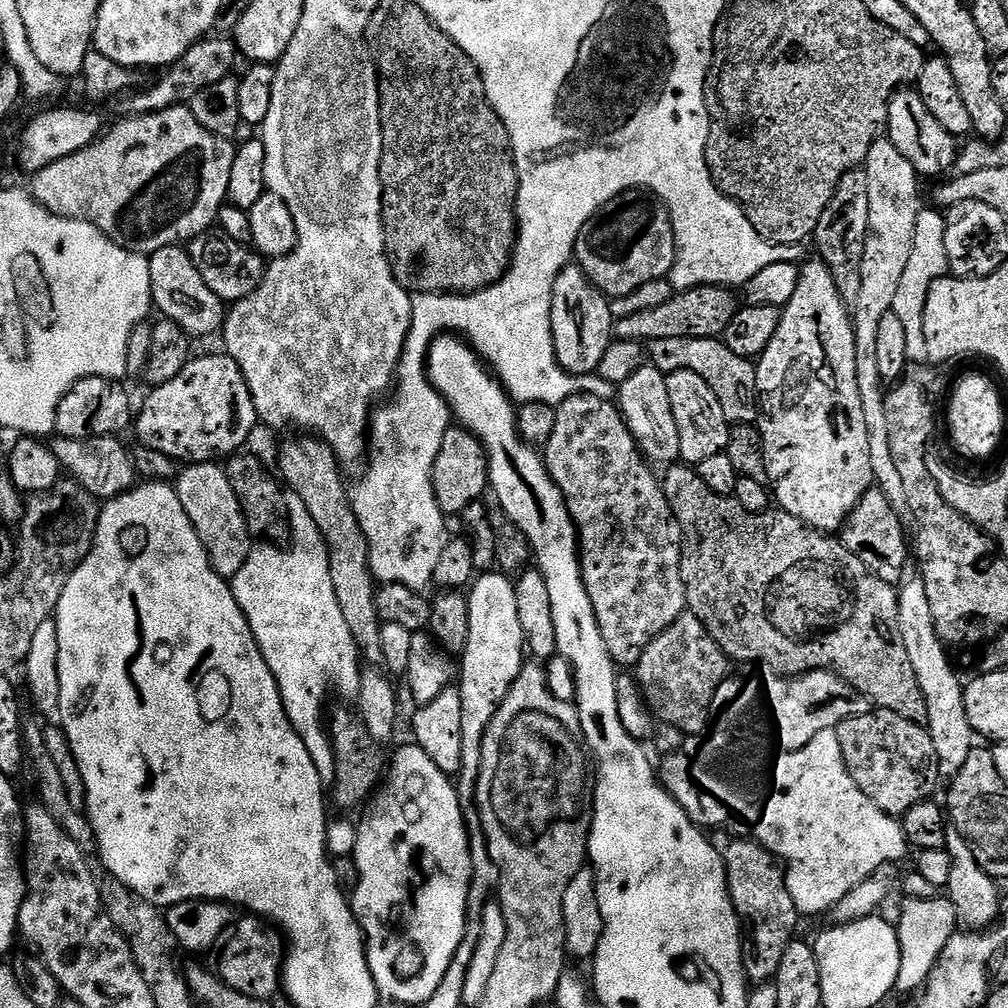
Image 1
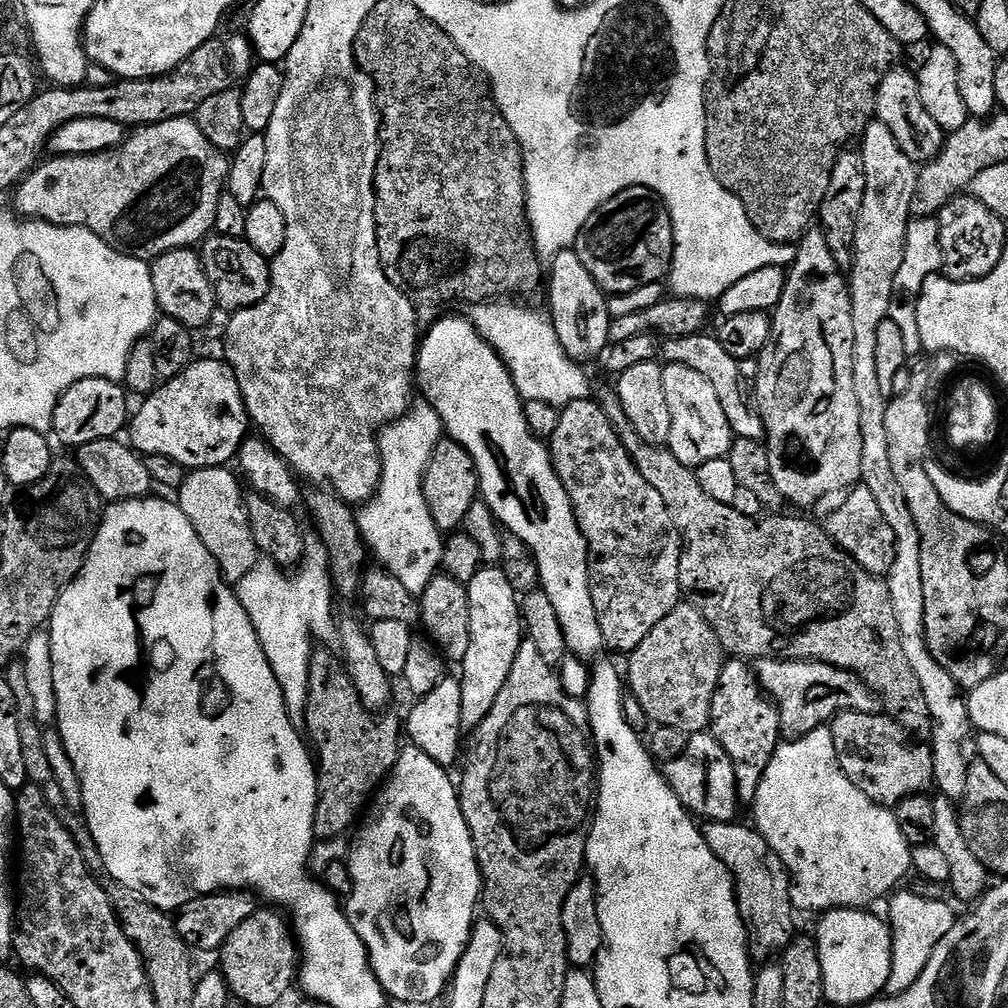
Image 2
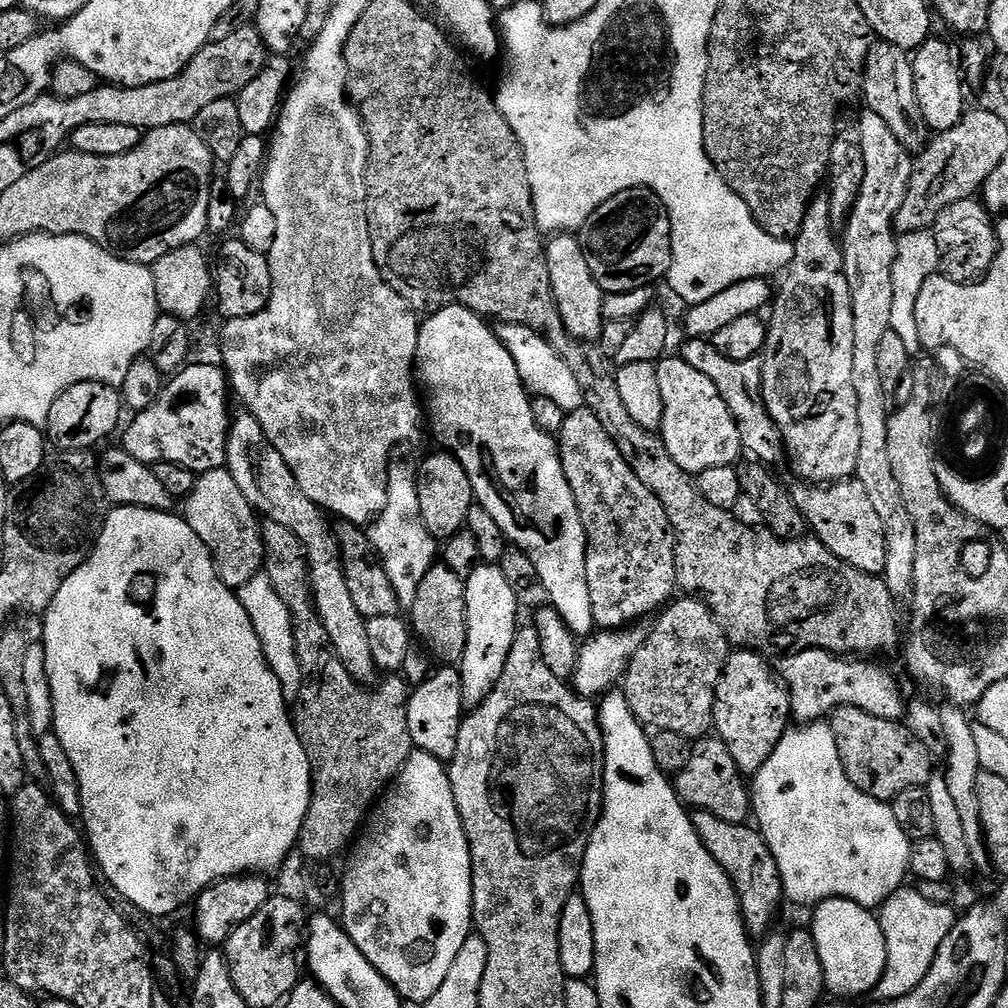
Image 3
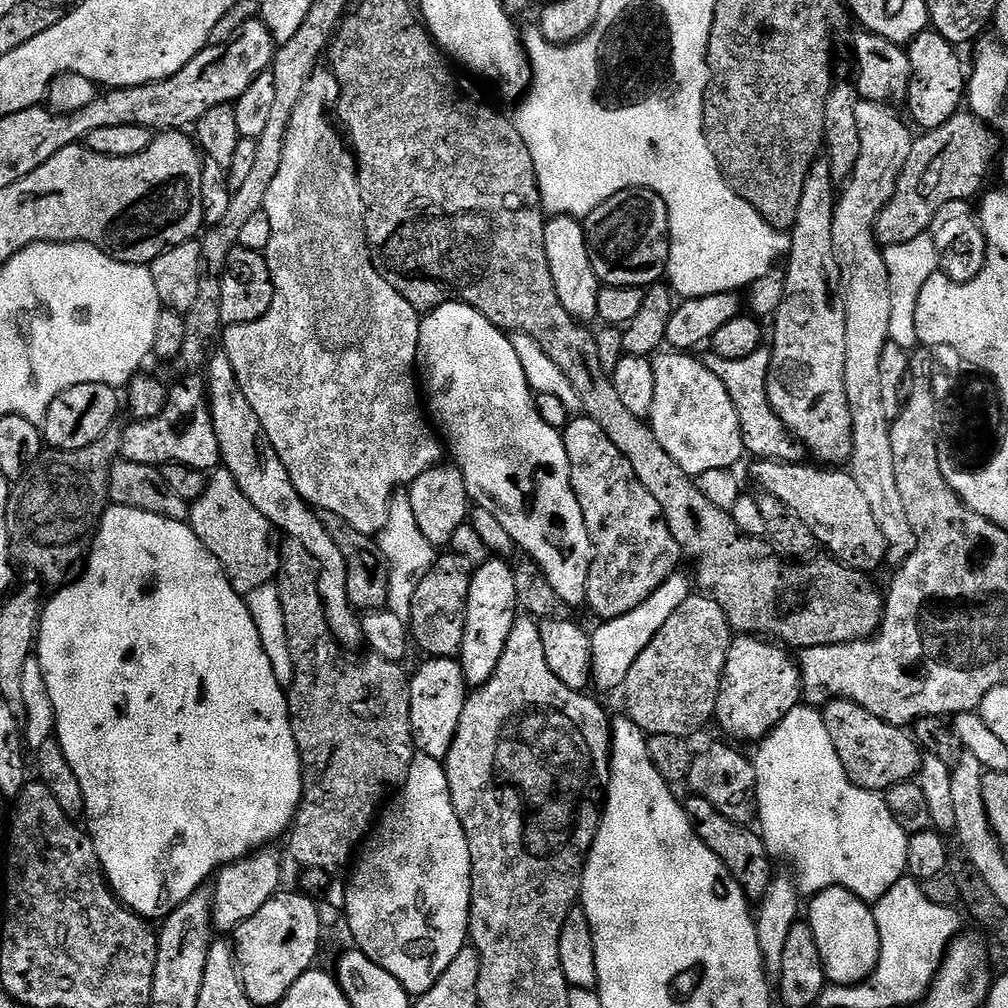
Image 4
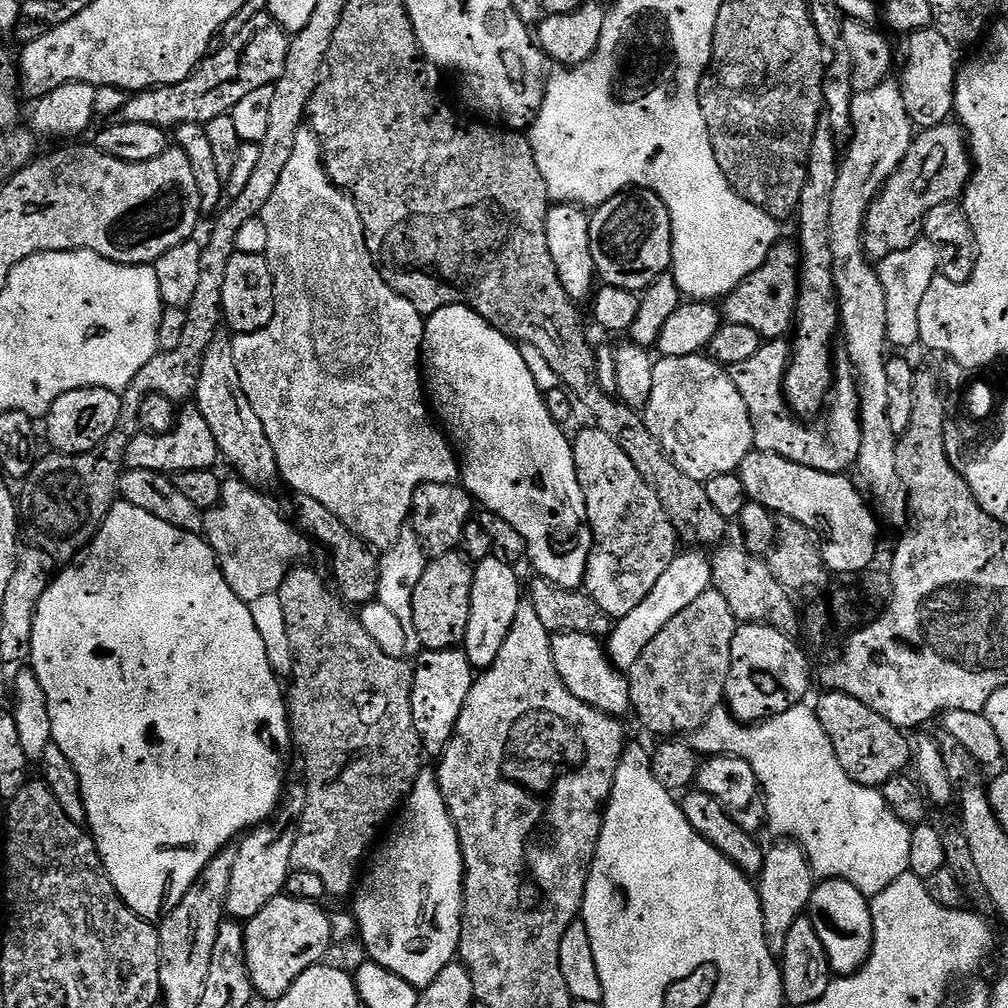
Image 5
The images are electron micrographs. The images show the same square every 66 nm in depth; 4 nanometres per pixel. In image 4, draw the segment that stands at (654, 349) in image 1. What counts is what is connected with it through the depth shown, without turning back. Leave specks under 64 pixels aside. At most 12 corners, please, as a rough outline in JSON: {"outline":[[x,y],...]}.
{"outline":[[772,353],[704,364],[738,410],[744,451],[803,464],[806,449],[770,406]]}

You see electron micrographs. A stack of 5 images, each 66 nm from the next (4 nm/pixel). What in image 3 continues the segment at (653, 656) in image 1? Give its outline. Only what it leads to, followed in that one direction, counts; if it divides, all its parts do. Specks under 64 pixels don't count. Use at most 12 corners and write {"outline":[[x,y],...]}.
{"outline":[[699,598],[659,613],[622,677],[630,710],[713,731],[730,645]]}

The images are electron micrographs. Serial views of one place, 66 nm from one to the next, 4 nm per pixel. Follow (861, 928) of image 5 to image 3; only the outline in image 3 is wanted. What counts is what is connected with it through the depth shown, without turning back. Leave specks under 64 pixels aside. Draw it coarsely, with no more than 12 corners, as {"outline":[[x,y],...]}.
{"outline":[[815,905],[824,987],[871,993],[888,965],[875,911]]}

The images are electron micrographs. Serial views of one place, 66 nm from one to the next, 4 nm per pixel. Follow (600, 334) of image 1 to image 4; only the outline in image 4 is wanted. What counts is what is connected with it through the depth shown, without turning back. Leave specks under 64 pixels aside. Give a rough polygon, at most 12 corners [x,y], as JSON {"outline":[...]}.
{"outline":[[583,223],[544,225],[546,262],[558,302],[575,320],[595,321],[602,285]]}

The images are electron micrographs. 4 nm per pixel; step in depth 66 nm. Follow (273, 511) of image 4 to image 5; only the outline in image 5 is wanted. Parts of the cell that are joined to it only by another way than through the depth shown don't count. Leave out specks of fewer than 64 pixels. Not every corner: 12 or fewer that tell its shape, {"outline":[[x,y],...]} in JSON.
{"outline":[[232,342],[202,358],[194,406],[217,453],[257,490],[278,480]]}

